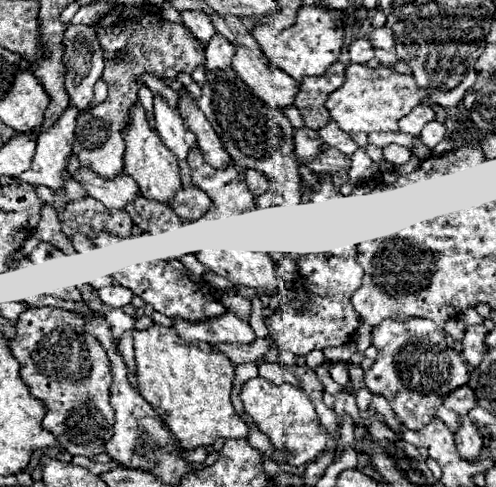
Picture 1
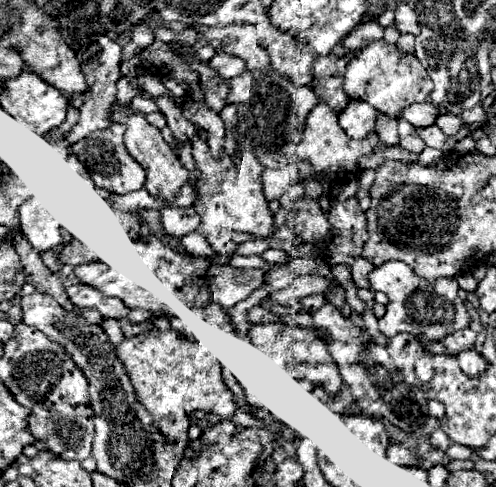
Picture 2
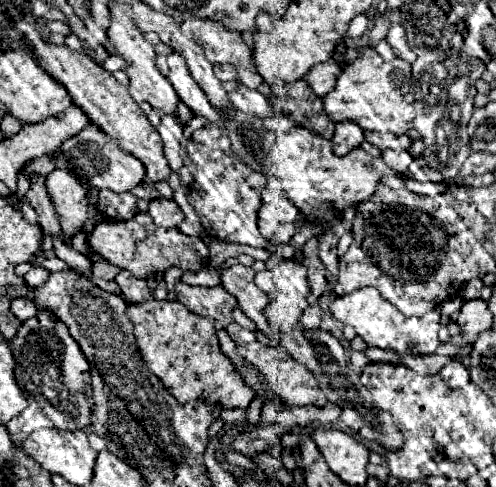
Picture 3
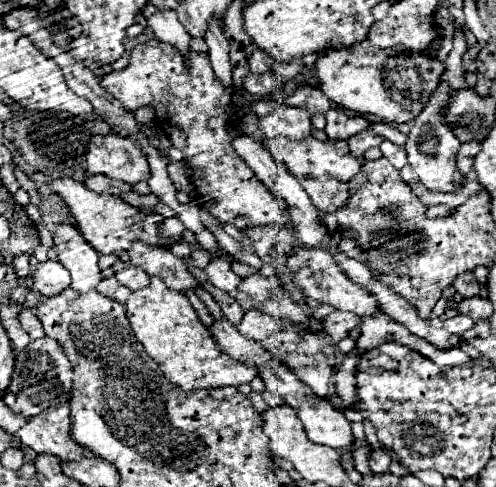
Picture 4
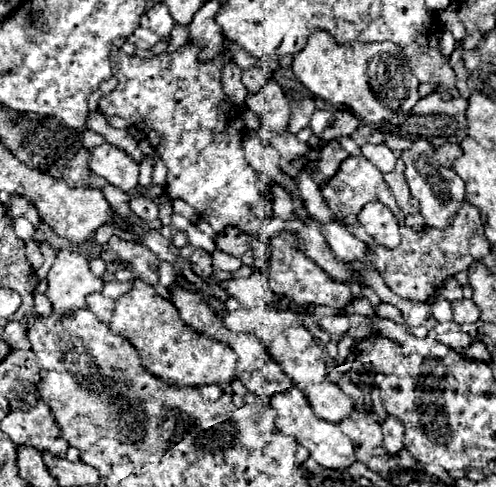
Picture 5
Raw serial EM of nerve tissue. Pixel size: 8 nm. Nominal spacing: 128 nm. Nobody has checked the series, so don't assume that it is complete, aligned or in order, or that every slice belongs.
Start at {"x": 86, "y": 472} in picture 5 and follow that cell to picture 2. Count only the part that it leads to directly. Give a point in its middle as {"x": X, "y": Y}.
{"x": 222, "y": 470}

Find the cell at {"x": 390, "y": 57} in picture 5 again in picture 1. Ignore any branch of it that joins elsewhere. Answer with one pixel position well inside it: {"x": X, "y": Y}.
{"x": 371, "y": 101}

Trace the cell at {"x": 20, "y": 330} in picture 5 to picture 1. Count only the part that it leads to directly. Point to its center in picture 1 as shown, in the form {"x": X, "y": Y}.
{"x": 12, "y": 310}

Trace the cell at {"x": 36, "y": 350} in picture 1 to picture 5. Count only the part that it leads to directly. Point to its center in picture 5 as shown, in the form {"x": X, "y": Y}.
{"x": 14, "y": 385}

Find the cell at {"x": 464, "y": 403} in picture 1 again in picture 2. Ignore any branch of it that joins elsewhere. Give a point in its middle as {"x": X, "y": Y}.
{"x": 463, "y": 340}

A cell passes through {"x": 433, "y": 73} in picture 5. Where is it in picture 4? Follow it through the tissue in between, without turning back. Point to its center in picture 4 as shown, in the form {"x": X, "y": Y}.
{"x": 410, "y": 25}

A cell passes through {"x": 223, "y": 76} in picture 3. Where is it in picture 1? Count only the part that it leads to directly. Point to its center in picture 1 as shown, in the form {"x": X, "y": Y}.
{"x": 197, "y": 21}

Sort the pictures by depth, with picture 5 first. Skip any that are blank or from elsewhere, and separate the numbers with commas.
5, 4, 3, 2, 1

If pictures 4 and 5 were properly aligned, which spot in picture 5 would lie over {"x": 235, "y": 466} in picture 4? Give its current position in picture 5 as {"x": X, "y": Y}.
{"x": 249, "y": 460}

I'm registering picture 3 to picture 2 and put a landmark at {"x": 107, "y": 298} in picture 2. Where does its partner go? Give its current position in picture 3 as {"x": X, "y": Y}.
{"x": 118, "y": 273}

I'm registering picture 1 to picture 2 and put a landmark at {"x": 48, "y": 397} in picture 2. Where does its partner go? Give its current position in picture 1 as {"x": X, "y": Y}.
{"x": 58, "y": 387}

